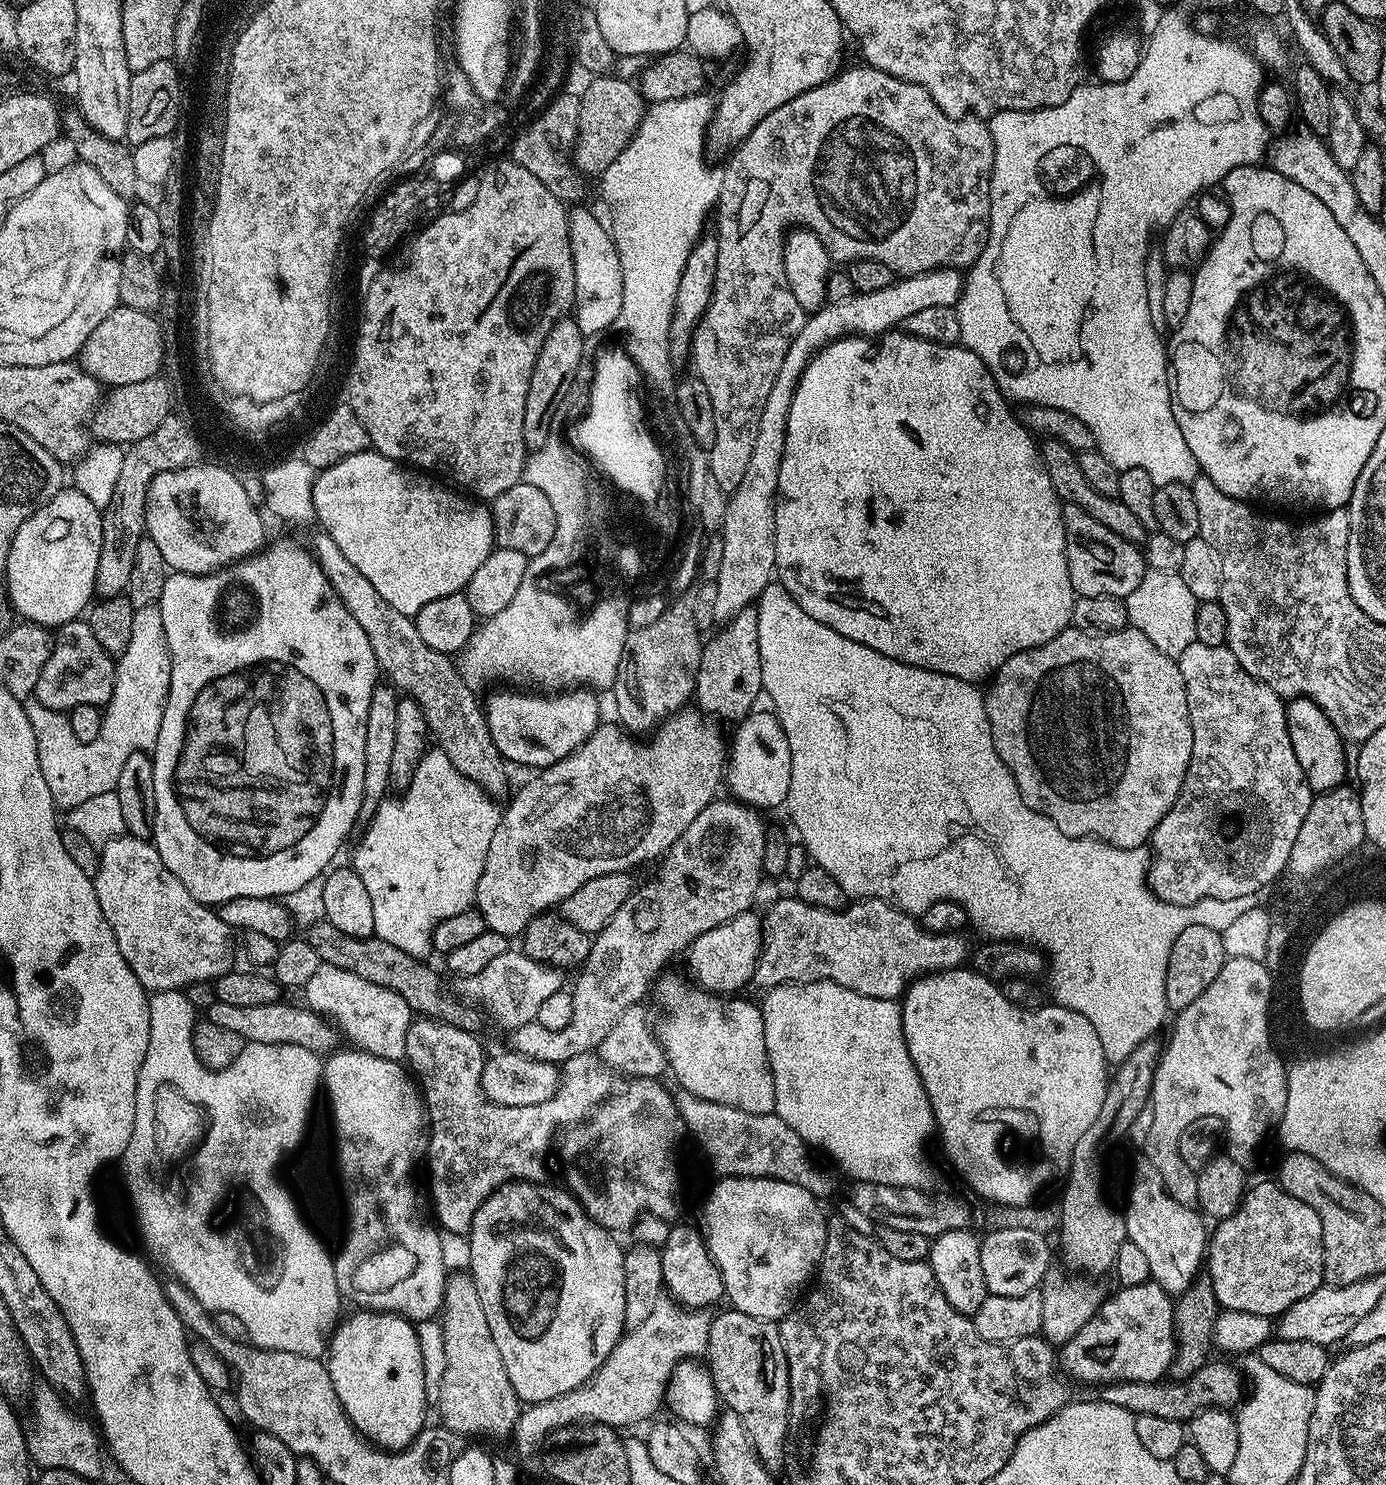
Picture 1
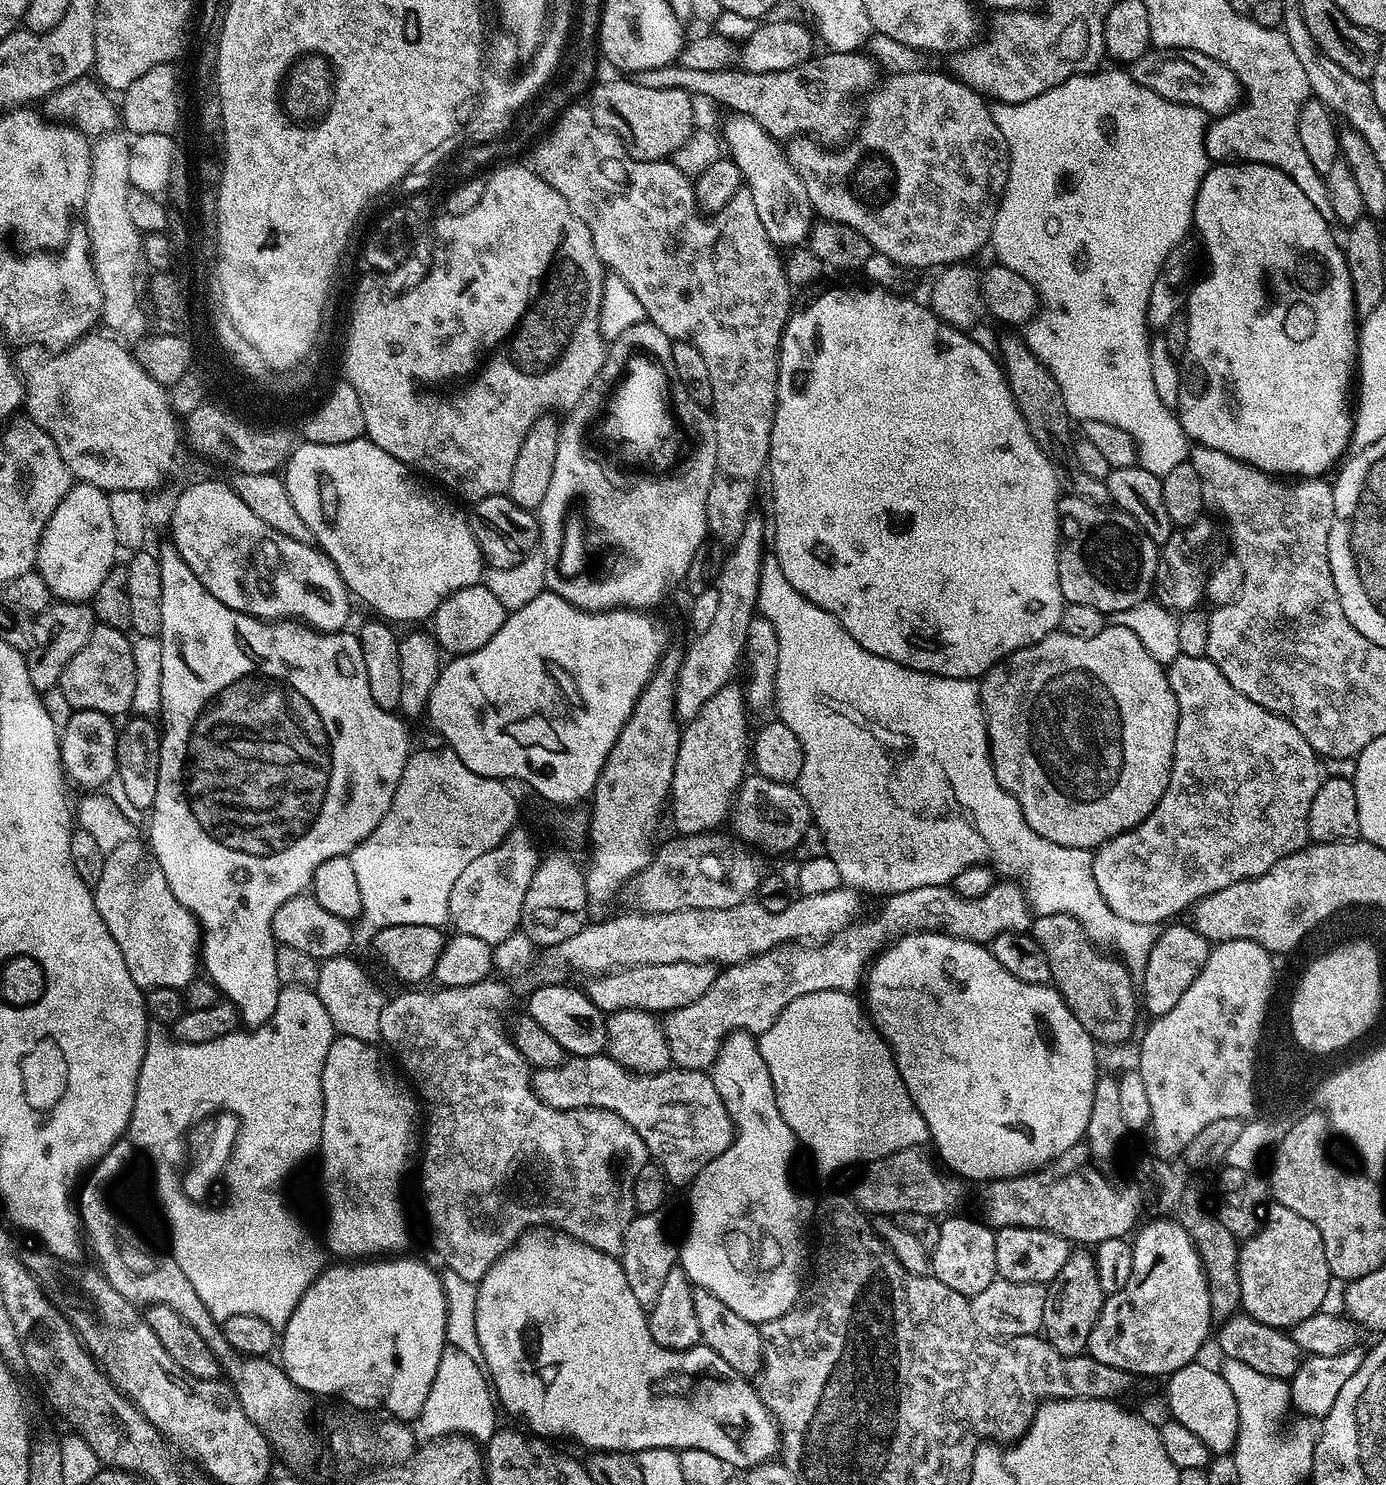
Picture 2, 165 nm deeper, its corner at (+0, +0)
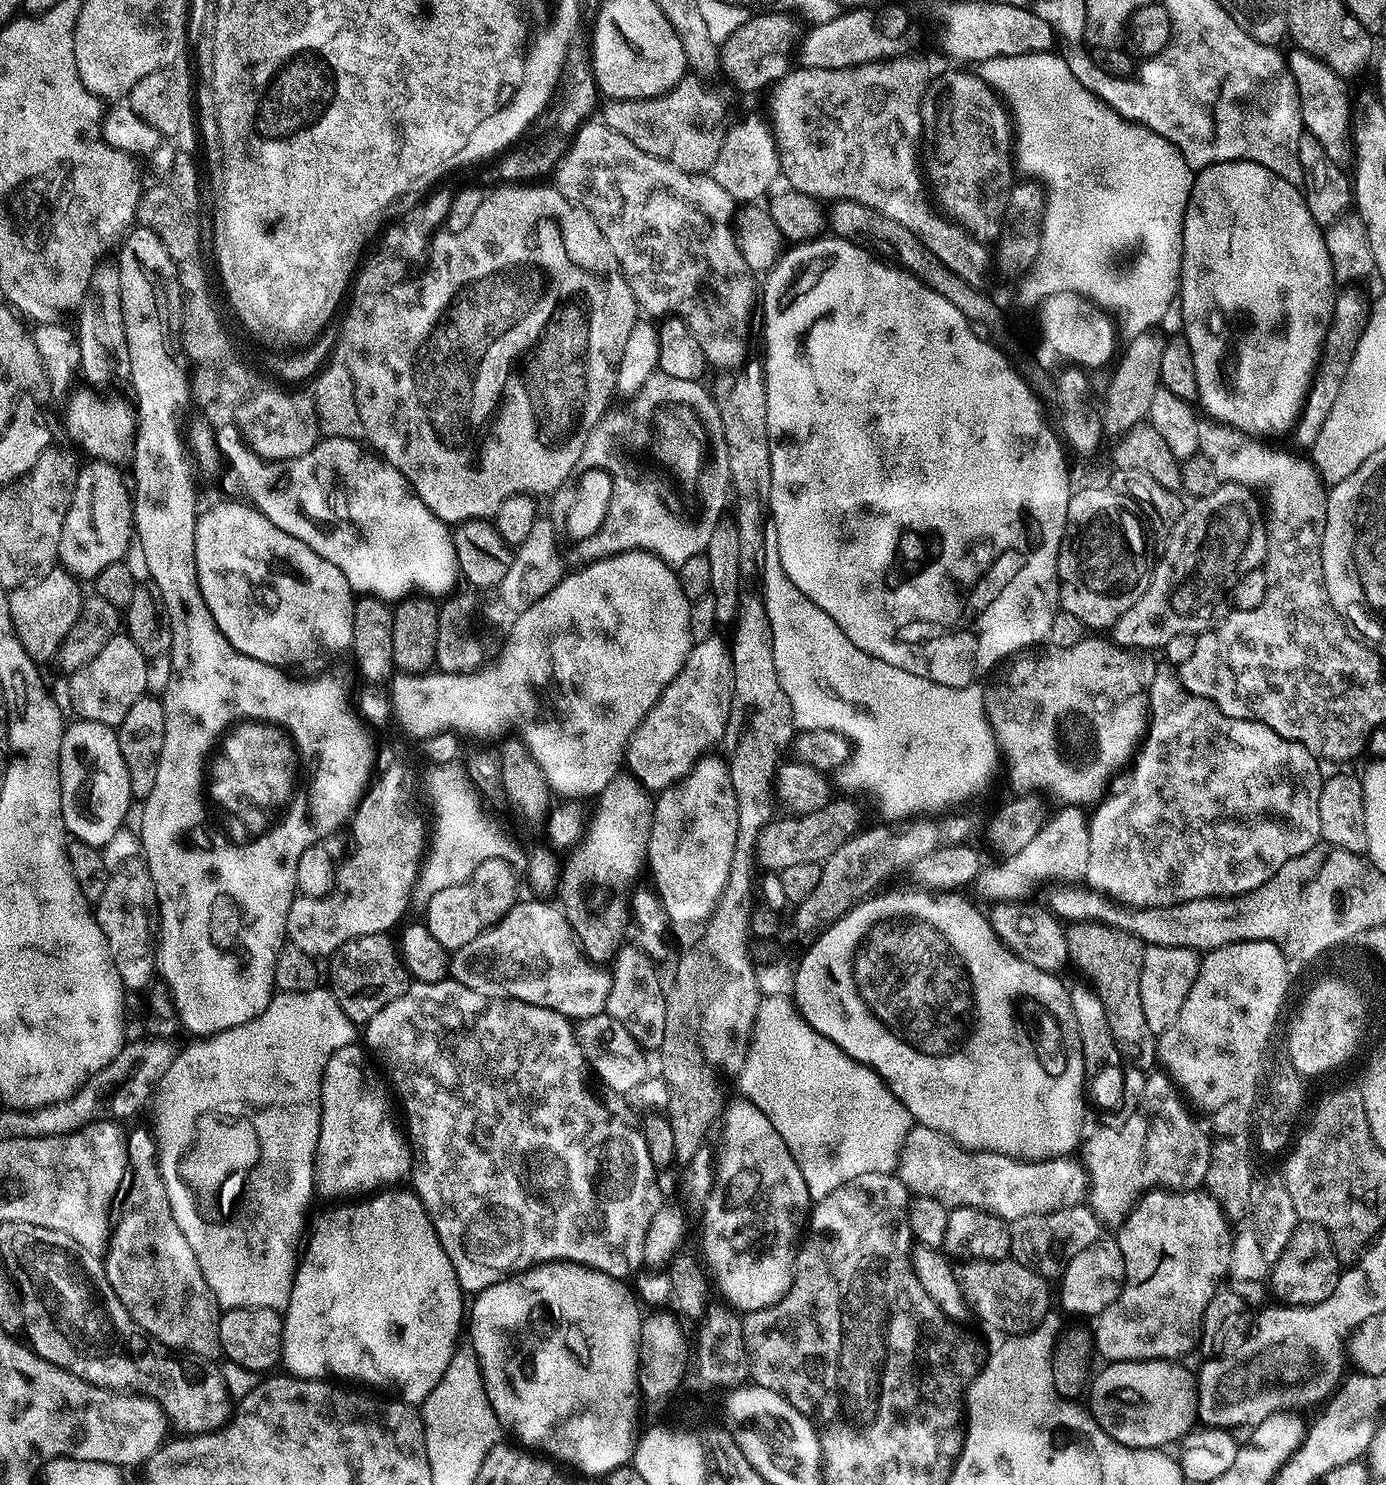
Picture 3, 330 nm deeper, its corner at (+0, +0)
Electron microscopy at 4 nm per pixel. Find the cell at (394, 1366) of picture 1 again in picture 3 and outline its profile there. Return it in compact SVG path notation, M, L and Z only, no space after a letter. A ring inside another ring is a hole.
M384 1190L379 1194L373 1195L366 1204L356 1206L354 1208L348 1208L352 1206L344 1206L344 1208L338 1212L328 1212L320 1221L316 1224L316 1229L311 1232L306 1240L306 1247L303 1249L302 1255L299 1257L296 1265L296 1277L294 1278L294 1286L292 1287L292 1293L290 1294L290 1302L286 1311L283 1313L284 1317L284 1355L282 1357L282 1364L291 1375L299 1376L302 1380L319 1380L321 1379L322 1373L320 1372L323 1368L329 1368L336 1376L341 1376L344 1380L361 1380L364 1384L373 1384L376 1388L393 1388L394 1391L400 1392L399 1399L403 1403L410 1404L413 1406L423 1405L426 1397L432 1393L434 1386L438 1386L438 1382L442 1378L442 1374L446 1374L446 1366L450 1366L450 1358L458 1350L458 1344L456 1339L460 1336L460 1327L465 1327L466 1324L466 1293L463 1288L460 1287L458 1278L454 1274L454 1266L450 1266L450 1258L446 1258L446 1250L442 1250L442 1246L438 1242L438 1234L434 1230L432 1223L428 1218L428 1212L424 1208L424 1203L420 1201L419 1196L416 1195L415 1191L407 1190L408 1192L392 1192L396 1190Z

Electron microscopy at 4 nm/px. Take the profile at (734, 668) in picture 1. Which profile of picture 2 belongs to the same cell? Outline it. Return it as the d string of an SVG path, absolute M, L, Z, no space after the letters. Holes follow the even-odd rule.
M729 682L698 710L693 720L683 725L670 793L672 824L677 833L685 836L708 834L729 819L732 801L746 775L744 767L750 764L748 716L743 687Z

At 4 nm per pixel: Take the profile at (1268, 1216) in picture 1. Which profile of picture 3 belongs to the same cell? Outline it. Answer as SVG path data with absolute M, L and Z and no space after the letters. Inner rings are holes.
M1303 1222L1297 1224L1279 1251L1280 1257L1270 1268L1270 1292L1280 1299L1277 1301L1288 1306L1317 1304L1332 1293L1342 1265L1336 1258L1330 1238L1318 1226Z

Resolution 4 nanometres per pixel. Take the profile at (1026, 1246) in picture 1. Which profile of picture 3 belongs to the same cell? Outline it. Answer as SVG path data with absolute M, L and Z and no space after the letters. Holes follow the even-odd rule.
M1084 1206L1059 1208L1056 1212L1018 1218L1011 1221L1010 1231L1012 1233L1011 1259L1017 1260L1022 1266L1045 1278L1063 1276L1068 1263L1078 1254L1082 1254L1082 1250L1095 1244L1102 1236L1100 1223L1094 1213Z

